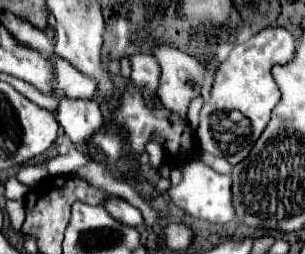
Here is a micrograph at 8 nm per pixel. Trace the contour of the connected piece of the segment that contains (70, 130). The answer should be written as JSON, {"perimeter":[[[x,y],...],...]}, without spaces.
{"perimeter":[[[60,94],[62,104],[58,108],[58,124],[66,132],[66,136],[74,142],[74,146],[88,154],[90,160],[100,162],[102,154],[100,150],[90,146],[92,136],[104,128],[104,116],[100,110],[100,104],[96,100],[86,98],[68,98]]]}

